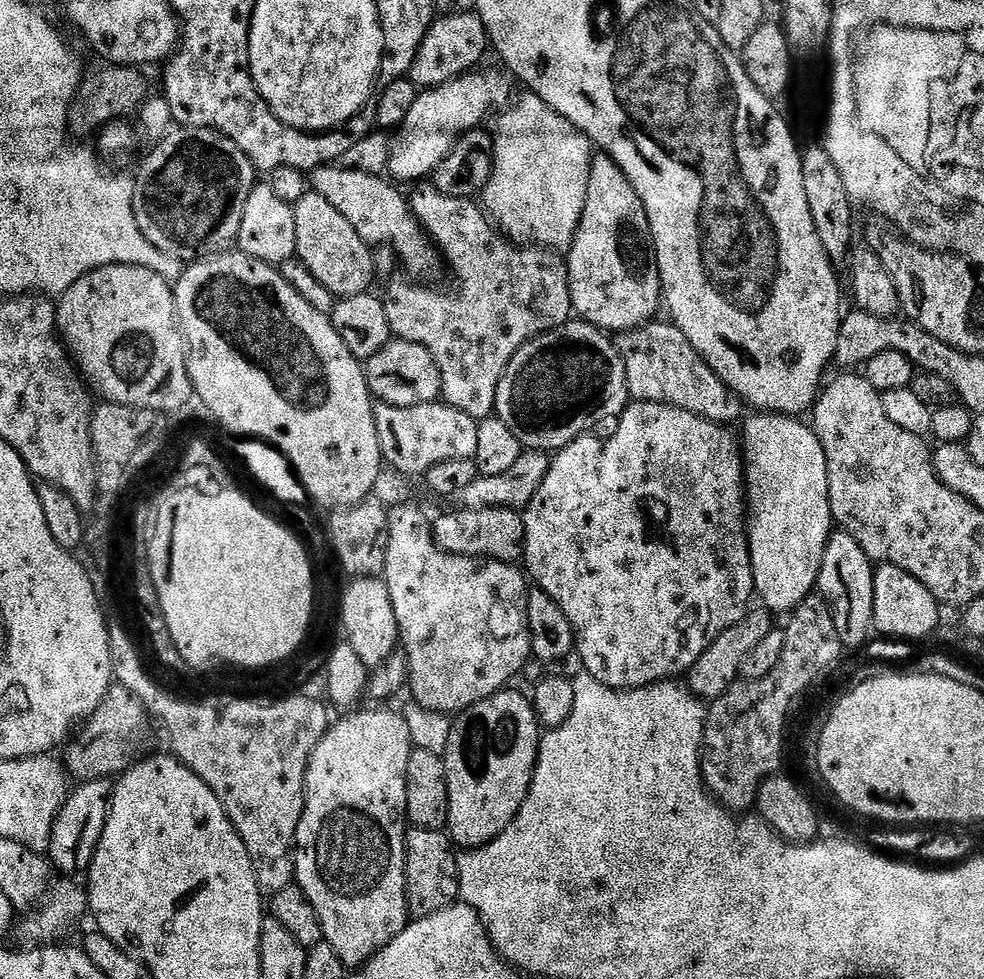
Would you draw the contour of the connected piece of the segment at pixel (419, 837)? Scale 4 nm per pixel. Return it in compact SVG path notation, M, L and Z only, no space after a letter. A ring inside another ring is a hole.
M409 827L406 838L406 882L408 883L409 917L421 920L438 910L446 910L460 900L458 852L447 831Z

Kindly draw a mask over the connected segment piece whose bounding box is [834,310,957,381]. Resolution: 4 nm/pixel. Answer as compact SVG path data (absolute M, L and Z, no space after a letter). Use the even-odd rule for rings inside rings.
M852 310L852 313L848 313L841 319L840 330L838 336L838 346L835 348L834 360L838 365L846 366L845 369L852 366L857 368L863 367L870 358L877 357L878 354L886 352L896 352L902 354L909 361L913 363L915 367L920 367L932 374L936 374L941 381L944 381L948 376L948 370L950 369L950 362L957 355L956 348L946 346L940 339L936 339L933 336L928 336L924 330L918 327L915 323L909 320L903 320L900 318L880 319L874 315L868 315L865 312L859 310Z

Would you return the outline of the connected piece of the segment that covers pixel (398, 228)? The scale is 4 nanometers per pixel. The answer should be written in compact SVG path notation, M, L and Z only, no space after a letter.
M331 164L321 166L311 173L310 186L313 191L322 194L322 198L326 198L326 202L330 202L330 206L334 206L334 210L338 210L338 214L342 214L342 218L354 226L354 230L358 230L358 238L370 246L385 244L386 247L393 248L409 272L405 272L409 277L428 282L442 268L442 257L436 245L412 213L409 197L405 193L403 196L395 183L380 176Z

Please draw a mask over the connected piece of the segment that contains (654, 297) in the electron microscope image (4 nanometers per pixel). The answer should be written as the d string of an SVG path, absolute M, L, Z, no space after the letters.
M609 156L592 157L586 206L572 247L567 249L566 263L573 313L601 332L633 332L649 323L659 308L661 311L660 271L642 198Z

